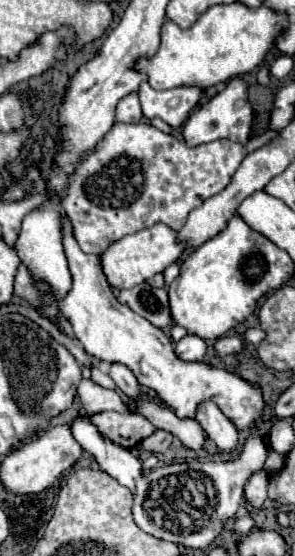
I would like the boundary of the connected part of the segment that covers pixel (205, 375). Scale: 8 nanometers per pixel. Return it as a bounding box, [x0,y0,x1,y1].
[60,219,266,431]

